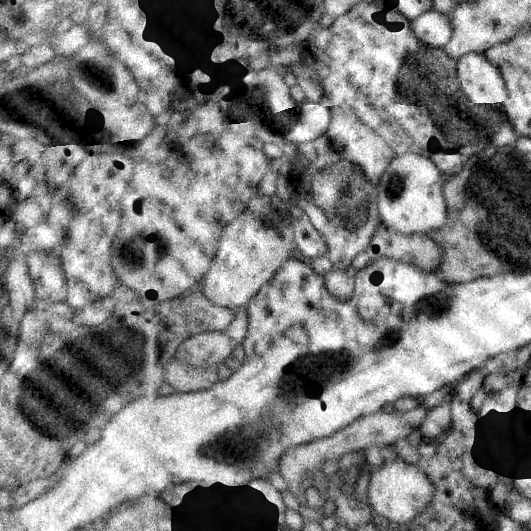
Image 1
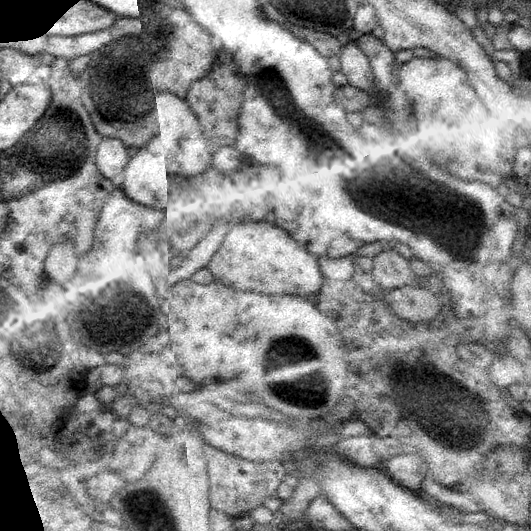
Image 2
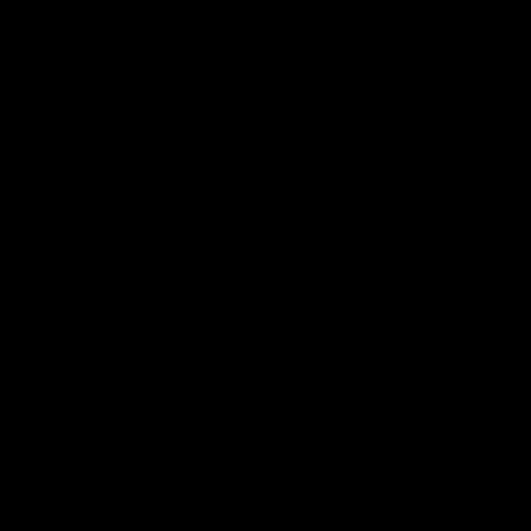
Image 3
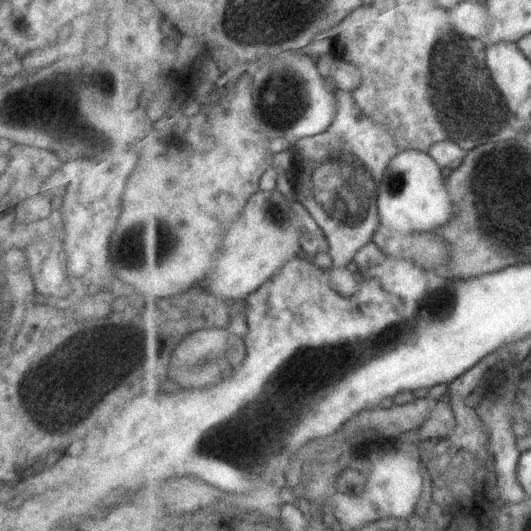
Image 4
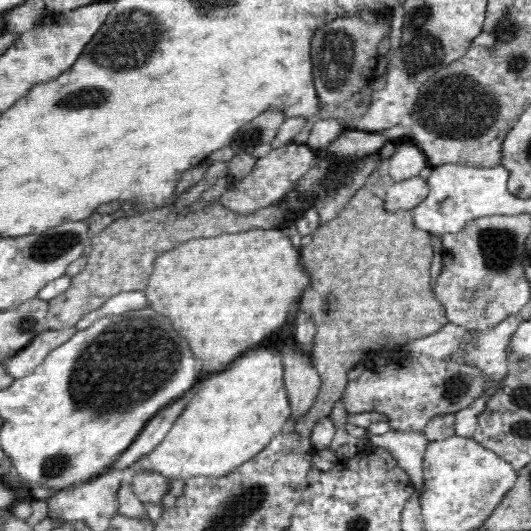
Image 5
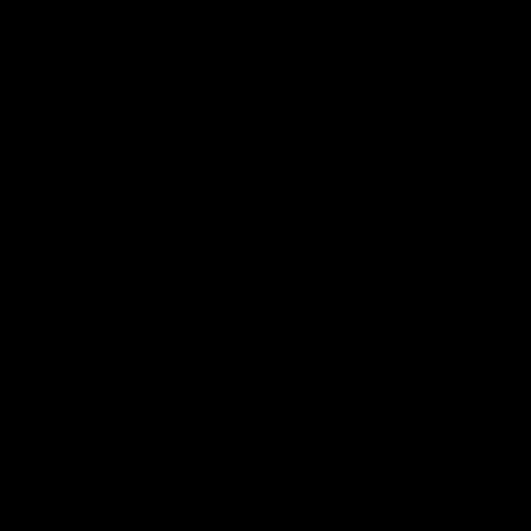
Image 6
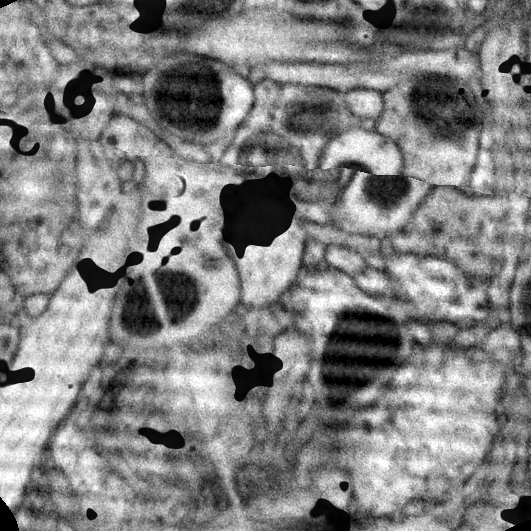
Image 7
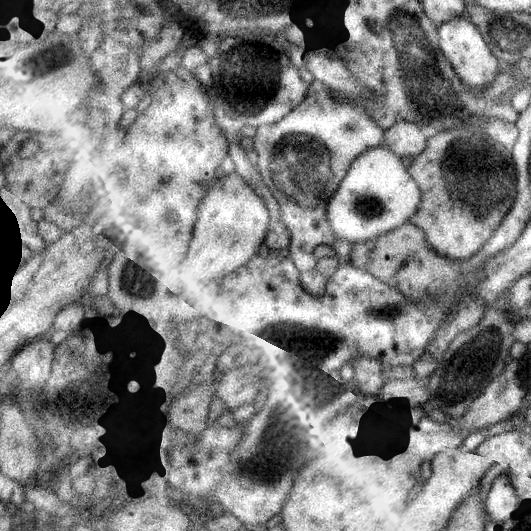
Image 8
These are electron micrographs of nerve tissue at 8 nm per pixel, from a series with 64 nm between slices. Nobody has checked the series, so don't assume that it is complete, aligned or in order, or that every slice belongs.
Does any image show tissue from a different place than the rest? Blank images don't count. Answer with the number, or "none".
5

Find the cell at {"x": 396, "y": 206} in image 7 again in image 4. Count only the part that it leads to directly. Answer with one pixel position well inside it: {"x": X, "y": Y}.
{"x": 415, "y": 198}

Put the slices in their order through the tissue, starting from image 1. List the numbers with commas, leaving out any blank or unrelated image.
1, 4, 2, 8, 7

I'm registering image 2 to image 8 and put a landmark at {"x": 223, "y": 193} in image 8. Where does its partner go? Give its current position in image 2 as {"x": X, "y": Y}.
{"x": 228, "y": 273}

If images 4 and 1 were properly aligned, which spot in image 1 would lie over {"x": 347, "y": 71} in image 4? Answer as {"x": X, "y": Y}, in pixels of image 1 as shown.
{"x": 317, "y": 80}

